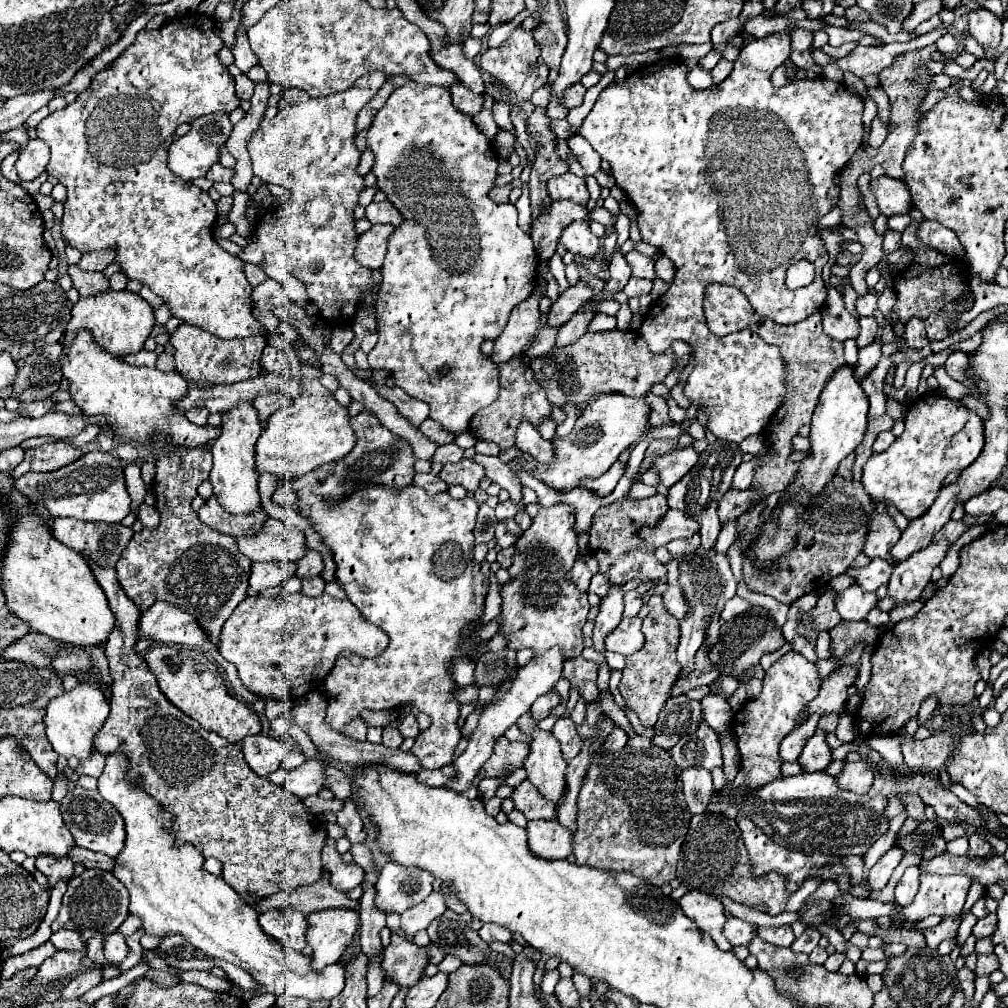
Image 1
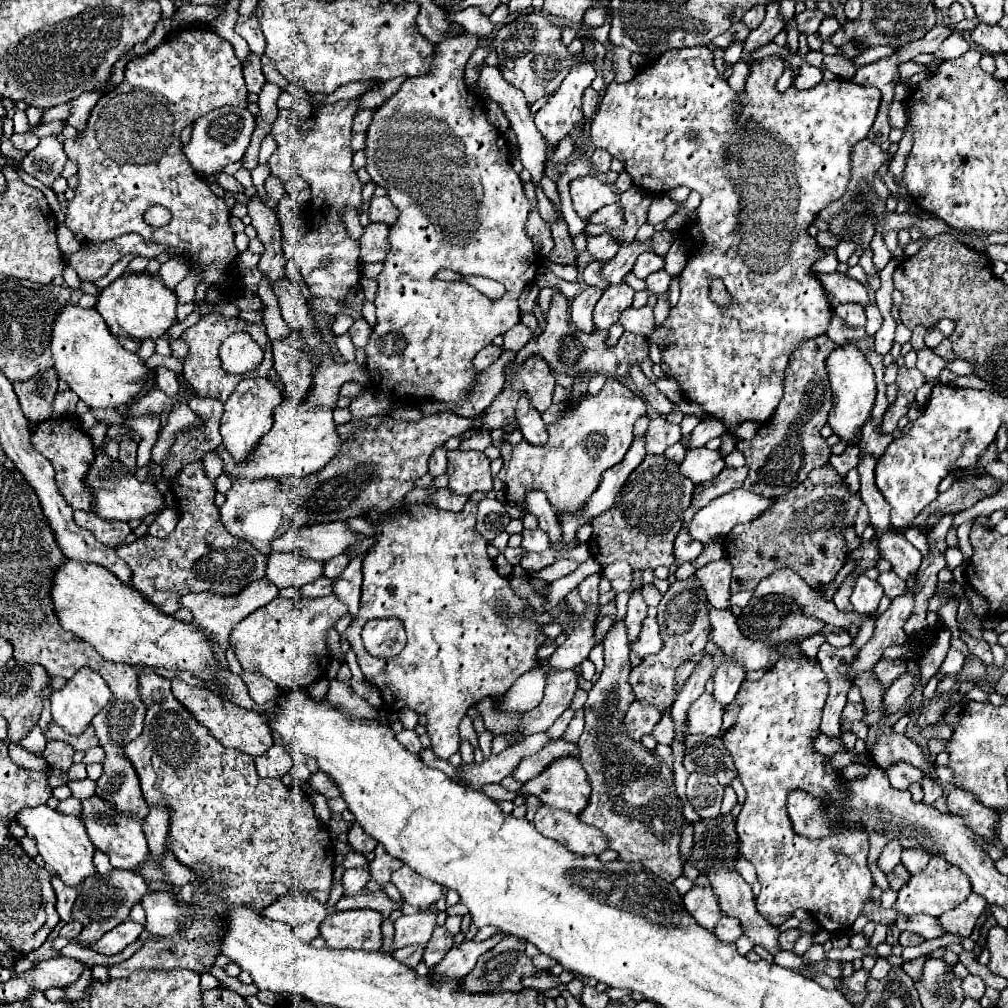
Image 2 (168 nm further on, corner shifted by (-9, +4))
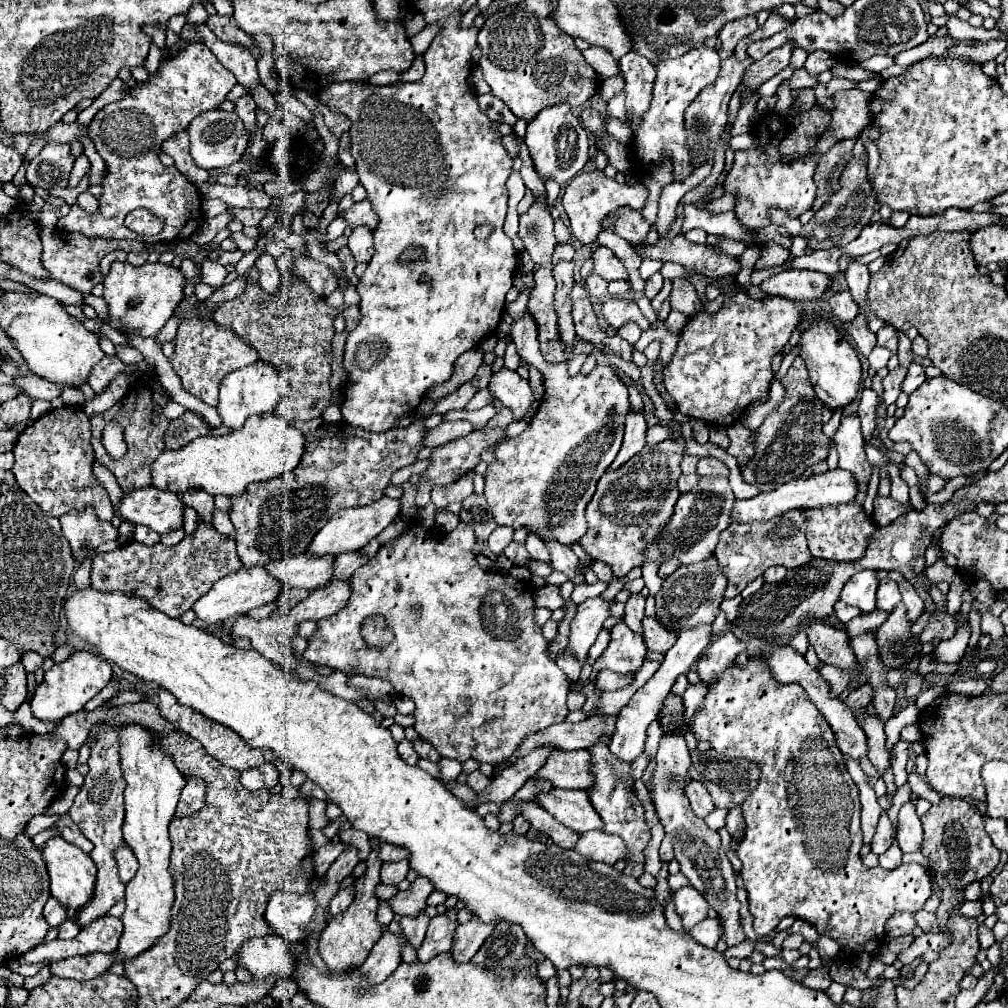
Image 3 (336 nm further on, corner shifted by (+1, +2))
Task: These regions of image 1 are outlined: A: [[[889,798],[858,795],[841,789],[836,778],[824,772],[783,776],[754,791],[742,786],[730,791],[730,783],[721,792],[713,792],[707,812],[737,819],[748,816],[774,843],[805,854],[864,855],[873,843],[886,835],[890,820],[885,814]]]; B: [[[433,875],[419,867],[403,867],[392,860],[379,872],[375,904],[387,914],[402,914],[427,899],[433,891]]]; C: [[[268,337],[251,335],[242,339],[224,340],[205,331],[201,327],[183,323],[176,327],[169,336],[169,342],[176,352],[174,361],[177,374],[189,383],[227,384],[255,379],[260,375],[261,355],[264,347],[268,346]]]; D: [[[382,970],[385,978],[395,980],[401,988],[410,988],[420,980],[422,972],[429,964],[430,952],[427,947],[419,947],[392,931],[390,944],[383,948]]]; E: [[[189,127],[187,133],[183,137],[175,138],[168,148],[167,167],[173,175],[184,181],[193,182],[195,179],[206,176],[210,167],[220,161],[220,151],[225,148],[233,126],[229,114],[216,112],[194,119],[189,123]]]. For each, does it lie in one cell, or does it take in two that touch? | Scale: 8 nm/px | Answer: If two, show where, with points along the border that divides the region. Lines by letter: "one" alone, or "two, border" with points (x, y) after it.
A: one
B: one
C: one
D: one
E: one

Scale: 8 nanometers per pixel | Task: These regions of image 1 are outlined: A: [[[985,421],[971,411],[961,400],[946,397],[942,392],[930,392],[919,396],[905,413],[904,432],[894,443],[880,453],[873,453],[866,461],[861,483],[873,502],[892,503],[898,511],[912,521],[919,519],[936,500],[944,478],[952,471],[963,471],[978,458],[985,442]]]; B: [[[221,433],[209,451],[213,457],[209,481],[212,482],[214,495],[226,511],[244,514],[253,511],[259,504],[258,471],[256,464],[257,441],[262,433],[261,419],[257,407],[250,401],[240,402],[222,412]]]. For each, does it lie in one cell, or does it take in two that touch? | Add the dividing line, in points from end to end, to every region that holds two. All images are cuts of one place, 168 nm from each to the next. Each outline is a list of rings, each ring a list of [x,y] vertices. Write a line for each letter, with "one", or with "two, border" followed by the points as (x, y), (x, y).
A: one
B: one

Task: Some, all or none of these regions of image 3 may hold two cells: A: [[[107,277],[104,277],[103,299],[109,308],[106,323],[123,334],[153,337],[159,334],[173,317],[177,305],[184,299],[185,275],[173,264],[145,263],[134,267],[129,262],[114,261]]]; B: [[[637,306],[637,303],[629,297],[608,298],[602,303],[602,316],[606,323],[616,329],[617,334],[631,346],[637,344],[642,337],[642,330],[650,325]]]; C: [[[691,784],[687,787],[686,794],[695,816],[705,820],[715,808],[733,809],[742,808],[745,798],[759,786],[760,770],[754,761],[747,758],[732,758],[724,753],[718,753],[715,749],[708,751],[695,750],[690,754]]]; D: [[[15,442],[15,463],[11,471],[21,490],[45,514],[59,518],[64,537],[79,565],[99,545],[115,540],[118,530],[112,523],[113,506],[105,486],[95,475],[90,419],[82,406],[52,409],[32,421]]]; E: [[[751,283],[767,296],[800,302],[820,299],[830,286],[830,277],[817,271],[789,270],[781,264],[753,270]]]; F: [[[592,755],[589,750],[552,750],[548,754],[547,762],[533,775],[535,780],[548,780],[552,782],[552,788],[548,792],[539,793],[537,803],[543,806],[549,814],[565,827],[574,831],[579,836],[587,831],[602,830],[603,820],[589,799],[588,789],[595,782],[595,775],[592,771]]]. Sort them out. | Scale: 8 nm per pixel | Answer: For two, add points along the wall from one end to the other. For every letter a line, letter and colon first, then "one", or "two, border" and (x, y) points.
A: one
B: two, border (642, 329), (631, 320), (617, 330)
C: two, border (692, 780), (697, 780), (706, 789), (712, 803), (716, 807)
D: two, border (59, 518), (73, 508), (80, 509), (89, 506), (101, 519), (109, 521)
E: two, border (788, 270), (772, 274), (758, 286)
F: two, border (553, 787), (579, 788), (587, 791)

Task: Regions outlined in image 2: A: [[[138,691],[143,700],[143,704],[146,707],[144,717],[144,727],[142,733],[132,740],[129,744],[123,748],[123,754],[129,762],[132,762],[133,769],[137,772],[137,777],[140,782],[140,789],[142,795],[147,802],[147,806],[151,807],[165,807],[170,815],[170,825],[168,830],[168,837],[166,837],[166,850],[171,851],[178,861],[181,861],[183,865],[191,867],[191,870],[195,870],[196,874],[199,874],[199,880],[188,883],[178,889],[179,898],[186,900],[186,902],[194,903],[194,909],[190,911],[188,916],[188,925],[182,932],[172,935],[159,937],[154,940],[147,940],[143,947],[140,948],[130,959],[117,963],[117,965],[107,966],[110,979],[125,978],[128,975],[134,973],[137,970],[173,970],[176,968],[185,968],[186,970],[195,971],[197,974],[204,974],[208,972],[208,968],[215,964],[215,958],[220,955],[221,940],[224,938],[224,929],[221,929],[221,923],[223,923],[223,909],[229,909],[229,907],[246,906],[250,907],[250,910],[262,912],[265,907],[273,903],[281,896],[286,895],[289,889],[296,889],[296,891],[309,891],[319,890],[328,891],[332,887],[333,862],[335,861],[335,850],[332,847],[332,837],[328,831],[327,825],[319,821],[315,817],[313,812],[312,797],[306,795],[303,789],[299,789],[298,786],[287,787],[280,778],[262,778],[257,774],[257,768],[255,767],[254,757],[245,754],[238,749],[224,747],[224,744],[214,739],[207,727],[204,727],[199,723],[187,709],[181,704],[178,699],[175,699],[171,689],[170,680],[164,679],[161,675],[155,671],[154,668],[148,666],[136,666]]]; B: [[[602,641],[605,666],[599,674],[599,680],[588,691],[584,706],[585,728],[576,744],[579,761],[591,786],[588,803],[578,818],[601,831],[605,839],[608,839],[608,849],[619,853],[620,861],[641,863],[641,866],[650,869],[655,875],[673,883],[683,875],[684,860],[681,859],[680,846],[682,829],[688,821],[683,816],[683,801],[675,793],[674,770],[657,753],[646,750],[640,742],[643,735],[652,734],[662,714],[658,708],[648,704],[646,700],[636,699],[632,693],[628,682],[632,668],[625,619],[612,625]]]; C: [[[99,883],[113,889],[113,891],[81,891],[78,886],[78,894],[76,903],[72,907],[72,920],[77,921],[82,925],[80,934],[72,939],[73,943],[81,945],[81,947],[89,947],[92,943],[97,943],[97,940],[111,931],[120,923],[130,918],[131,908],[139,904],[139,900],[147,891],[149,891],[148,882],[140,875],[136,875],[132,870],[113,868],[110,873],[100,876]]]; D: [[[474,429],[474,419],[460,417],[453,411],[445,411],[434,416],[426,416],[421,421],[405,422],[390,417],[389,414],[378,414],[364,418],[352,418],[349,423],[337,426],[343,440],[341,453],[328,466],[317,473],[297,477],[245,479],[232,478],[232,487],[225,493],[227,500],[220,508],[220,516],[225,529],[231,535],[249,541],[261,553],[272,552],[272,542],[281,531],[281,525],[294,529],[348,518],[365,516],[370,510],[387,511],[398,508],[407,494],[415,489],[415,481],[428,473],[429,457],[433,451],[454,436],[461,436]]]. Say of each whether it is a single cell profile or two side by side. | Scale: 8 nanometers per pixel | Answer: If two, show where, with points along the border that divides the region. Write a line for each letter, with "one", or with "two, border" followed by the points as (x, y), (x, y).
A: one
B: two, border (635, 697), (624, 712), (621, 723), (625, 733), (630, 738), (639, 741)
C: one
D: one

